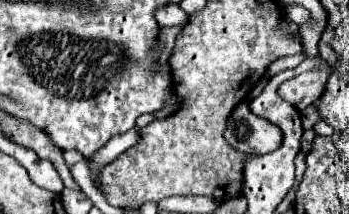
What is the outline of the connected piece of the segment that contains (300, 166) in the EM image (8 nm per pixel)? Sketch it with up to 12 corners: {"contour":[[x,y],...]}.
{"contour":[[299,152],[294,159],[296,168],[293,188],[294,197],[296,189],[302,181],[306,170],[306,154]]}

